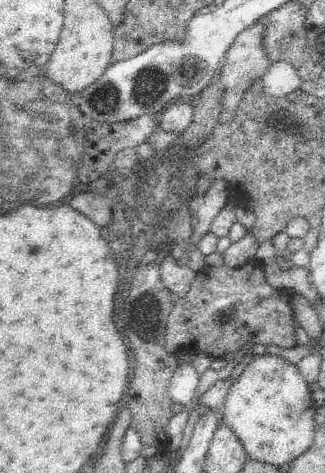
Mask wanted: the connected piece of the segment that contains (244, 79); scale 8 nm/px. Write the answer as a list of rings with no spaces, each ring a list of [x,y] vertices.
[[[260,20],[252,27],[245,29],[240,35],[234,38],[231,46],[228,48],[225,54],[224,65],[221,67],[221,83],[224,84],[225,97],[222,99],[222,108],[224,110],[224,116],[231,120],[234,115],[237,115],[240,107],[243,106],[240,101],[251,92],[252,85],[255,79],[262,78],[266,75],[271,61],[265,52],[263,44],[265,36],[264,21]]]

